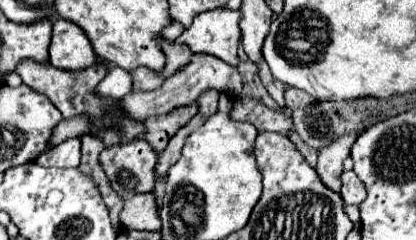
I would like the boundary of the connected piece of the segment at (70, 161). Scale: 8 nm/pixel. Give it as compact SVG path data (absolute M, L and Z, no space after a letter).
M75 137L45 151L45 155L39 155L37 163L43 167L77 167L79 159L81 159L81 141Z

